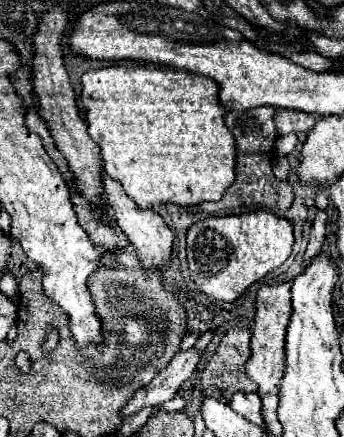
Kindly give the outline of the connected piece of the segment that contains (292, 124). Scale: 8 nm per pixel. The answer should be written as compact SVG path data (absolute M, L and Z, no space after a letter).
M280 111L276 113L276 127L280 135L288 133L308 133L316 125L312 115L304 115L302 111Z

